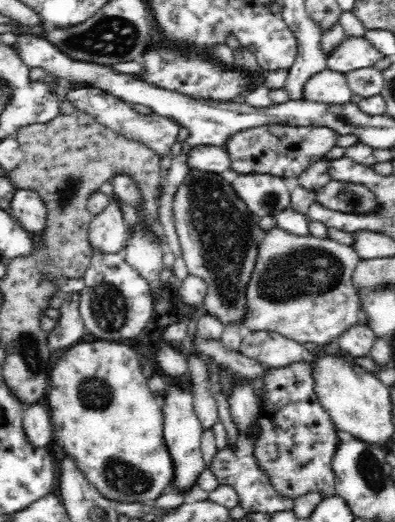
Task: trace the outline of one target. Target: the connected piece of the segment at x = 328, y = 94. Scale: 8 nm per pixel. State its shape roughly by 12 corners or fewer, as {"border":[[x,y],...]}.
{"border":[[327,68],[306,80],[304,99],[346,104],[344,73]]}

